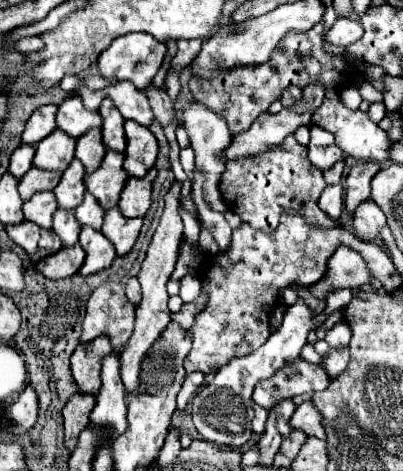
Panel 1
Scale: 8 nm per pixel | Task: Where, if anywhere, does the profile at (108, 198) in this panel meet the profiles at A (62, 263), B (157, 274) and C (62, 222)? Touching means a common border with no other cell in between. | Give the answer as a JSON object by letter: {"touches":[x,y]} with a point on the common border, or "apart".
{"A":"apart","B":"apart","C":"apart"}

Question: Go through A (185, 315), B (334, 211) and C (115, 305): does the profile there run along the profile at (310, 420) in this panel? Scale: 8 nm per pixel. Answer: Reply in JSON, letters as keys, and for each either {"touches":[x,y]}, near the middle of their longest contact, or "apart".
{"A":"apart","B":"apart","C":"apart"}

